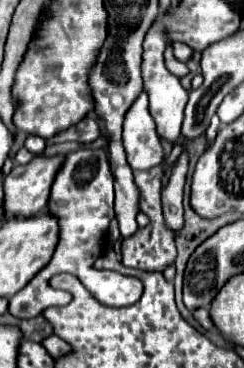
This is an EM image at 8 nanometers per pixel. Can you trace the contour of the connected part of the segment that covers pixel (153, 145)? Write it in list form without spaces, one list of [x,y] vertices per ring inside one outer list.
[[[145,91],[125,115],[123,145],[127,151],[127,163],[133,171],[149,171],[163,161],[161,141],[149,115],[149,97]]]

